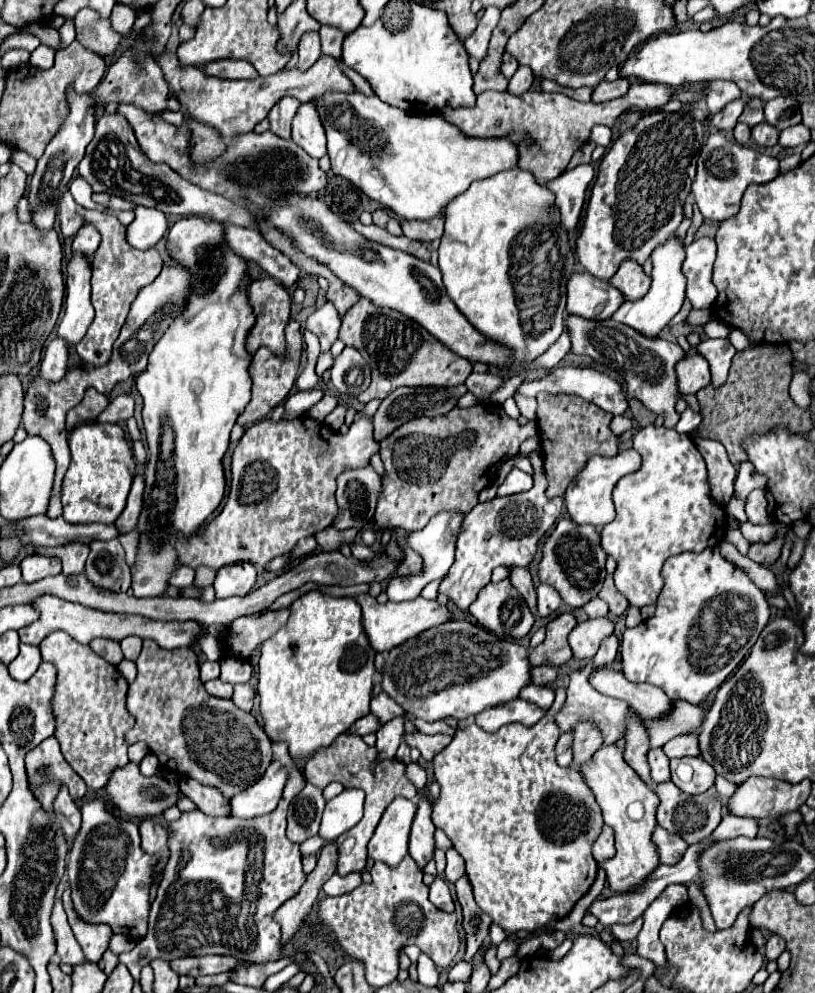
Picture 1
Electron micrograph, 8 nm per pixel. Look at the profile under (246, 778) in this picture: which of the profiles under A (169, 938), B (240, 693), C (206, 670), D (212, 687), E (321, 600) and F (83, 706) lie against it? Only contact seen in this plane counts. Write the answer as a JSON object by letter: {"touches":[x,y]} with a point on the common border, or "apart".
{"A":{"touches":[271,751]},"B":{"touches":[238,706]},"C":{"touches":[199,675]},"D":{"touches":[213,694]},"E":{"touches":[266,734]},"F":{"touches":[130,714]}}

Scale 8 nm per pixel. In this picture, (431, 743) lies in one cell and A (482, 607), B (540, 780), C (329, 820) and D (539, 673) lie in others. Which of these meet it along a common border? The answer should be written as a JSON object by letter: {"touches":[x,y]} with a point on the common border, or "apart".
{"A":"apart","B":{"touches":[441,750]},"C":"apart","D":"apart"}

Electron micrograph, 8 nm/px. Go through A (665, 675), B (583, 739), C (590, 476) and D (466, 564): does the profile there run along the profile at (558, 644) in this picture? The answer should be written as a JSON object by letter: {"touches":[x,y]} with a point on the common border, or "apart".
{"A":"apart","B":"apart","C":"apart","D":"apart"}

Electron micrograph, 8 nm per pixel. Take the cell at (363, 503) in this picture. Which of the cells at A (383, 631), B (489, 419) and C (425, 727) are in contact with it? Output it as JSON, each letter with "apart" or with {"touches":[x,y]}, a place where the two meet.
{"A":"apart","B":{"touches":[377,500]},"C":"apart"}

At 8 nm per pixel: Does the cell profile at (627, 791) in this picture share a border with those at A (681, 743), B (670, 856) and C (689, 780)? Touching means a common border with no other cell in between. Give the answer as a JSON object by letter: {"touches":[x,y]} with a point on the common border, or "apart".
{"A":"apart","B":{"touches":[655,844]},"C":"apart"}

